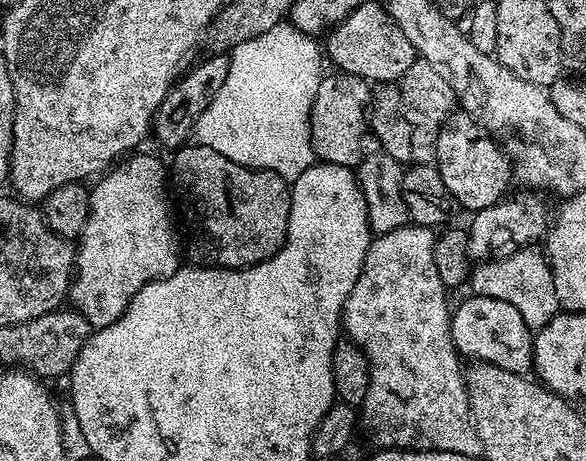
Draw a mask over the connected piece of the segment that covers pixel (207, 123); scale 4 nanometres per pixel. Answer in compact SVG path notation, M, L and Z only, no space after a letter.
M280 24L269 28L269 32L261 32L261 36L253 36L253 40L245 40L241 44L237 44L229 54L231 63L229 64L229 76L225 76L225 84L221 84L217 96L213 96L213 100L209 100L209 108L205 108L205 112L201 112L201 116L197 120L193 135L194 141L205 148L213 148L213 152L221 152L221 156L225 156L237 164L248 166L254 170L271 170L277 176L288 180L301 176L301 172L305 172L305 168L314 166L317 159L315 145L311 143L311 105L317 96L317 88L325 77L325 69L323 70L325 54L320 43L318 46L315 42L318 41L312 35L301 32L297 27L290 24Z

